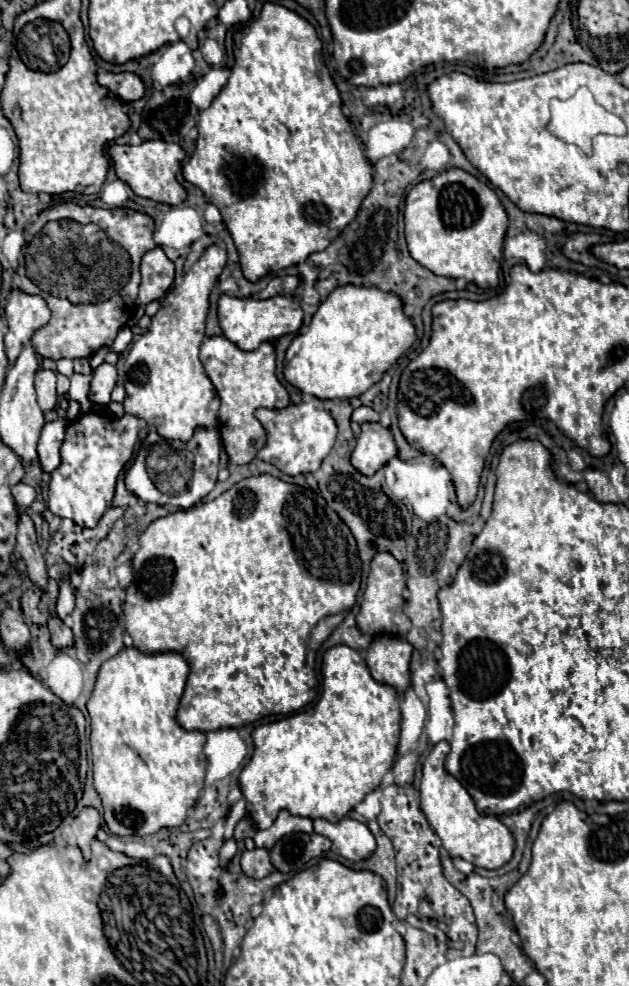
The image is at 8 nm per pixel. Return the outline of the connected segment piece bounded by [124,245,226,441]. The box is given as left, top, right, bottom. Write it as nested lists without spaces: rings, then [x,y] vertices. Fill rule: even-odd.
[[[210,245],[184,275],[184,281],[166,293],[148,331],[140,335],[128,351],[124,363],[124,409],[126,413],[144,419],[148,425],[154,425],[166,439],[188,441],[198,425],[216,427],[220,399],[198,359],[198,351],[204,339],[204,321],[210,307],[208,295],[224,267],[226,251],[218,245]]]

